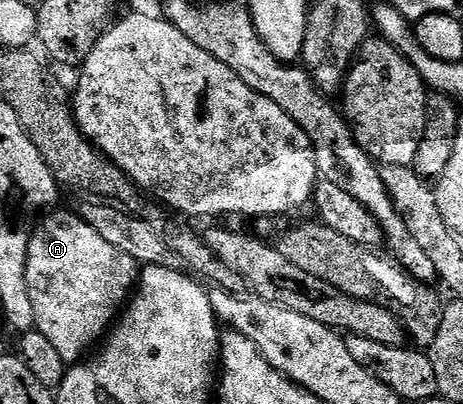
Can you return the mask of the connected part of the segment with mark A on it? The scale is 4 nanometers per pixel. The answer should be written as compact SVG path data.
M59 210L52 212L57 214L49 213L45 222L37 221L32 230L28 245L28 287L34 304L35 329L46 336L54 348L58 348L58 356L62 356L65 364L76 364L89 353L87 350L96 341L99 343L109 333L110 327L117 321L137 285L138 263L126 256L126 252L118 252L114 244L106 244L106 240L102 240L90 224L80 221L79 213L67 214Z

